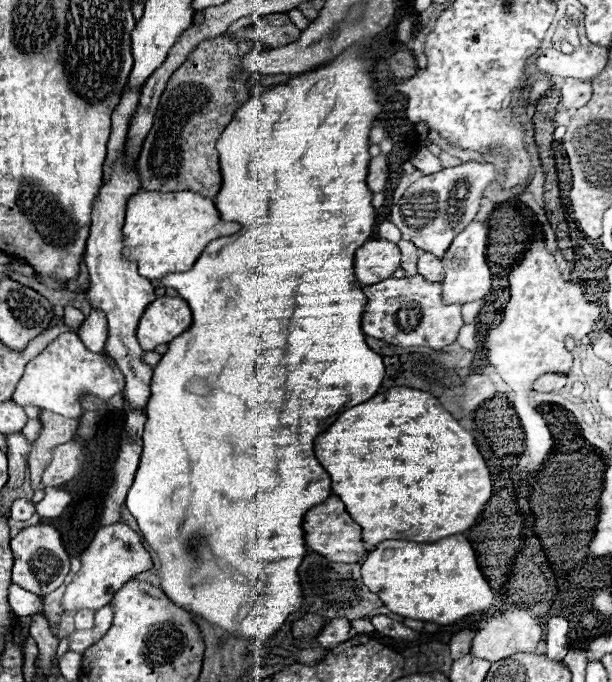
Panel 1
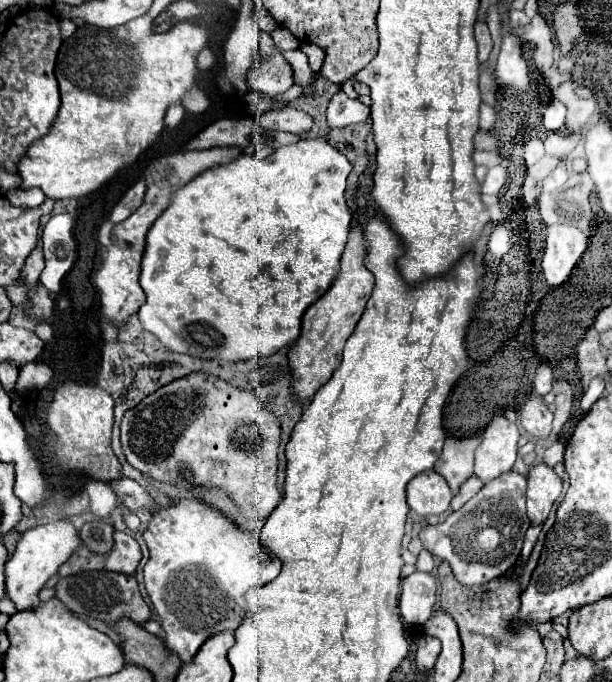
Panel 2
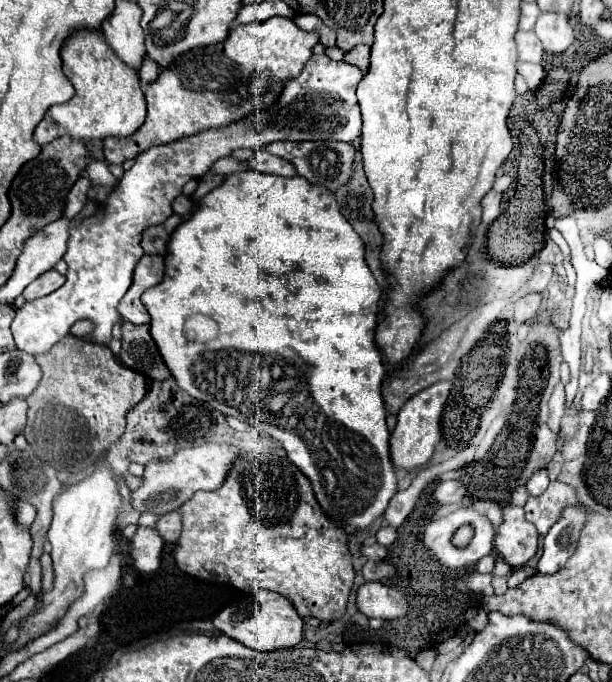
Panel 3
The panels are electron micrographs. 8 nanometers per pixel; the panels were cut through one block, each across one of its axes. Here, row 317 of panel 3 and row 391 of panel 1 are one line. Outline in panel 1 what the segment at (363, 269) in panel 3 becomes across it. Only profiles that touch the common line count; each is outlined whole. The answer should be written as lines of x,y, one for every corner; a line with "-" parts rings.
354,44
328,64
322,64
316,70
304,74
296,74
288,80
288,84
276,84
264,92
252,94
246,102
242,102
216,144
222,168
222,188
214,198
220,218
224,222
238,222
242,228
236,234
212,240
192,270
160,278
162,286
178,290
178,294
190,304
194,322
186,334
180,334
174,344
168,344
168,352
162,356
160,364
154,366
150,380
152,394
146,404
144,450
134,484
128,490
126,506
138,522
144,542
160,556
162,566
158,576
160,588
166,592
166,596
176,606
204,618
208,624
218,626
238,638
254,640
260,646
266,646
290,618
290,614
298,612
304,604
304,594
298,578
298,568
306,556
306,544
302,538
304,514
332,494
332,480
314,458
314,440
318,434
332,426
332,420
326,418
342,414
344,410
376,396
386,372
382,358
370,350
364,340
362,316
368,300
362,292
362,284
354,276
354,252
364,242
368,242
376,220
372,192
366,186
370,164
370,130
378,114
384,110
384,104
378,100
376,92
374,70
376,60
370,50
362,44

